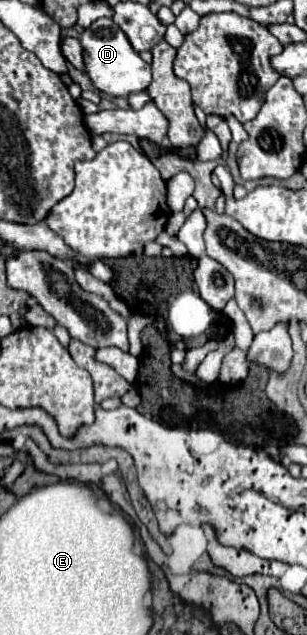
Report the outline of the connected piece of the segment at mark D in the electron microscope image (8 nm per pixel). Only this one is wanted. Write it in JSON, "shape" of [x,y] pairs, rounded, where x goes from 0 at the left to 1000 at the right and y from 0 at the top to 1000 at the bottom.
{"shape":[[[322,28],[309,31],[270,54],[264,54],[264,72],[270,72],[270,94],[277,94],[277,113],[309,132],[316,142],[355,148],[355,151],[401,151],[459,145],[492,132],[492,107],[479,98],[459,94],[453,85],[427,76],[414,57],[401,47],[362,31],[362,28]]]}

